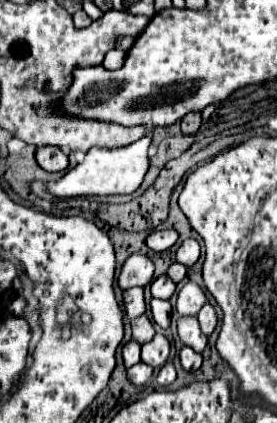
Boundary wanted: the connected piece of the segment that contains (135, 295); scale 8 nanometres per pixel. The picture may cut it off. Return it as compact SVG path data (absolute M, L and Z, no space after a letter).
M134 287L124 291L124 311L128 319L140 317L146 311L146 303L144 303L144 289L142 287Z

